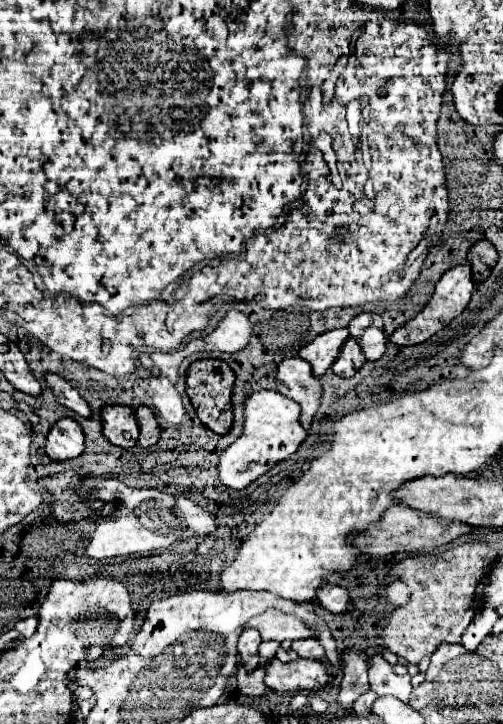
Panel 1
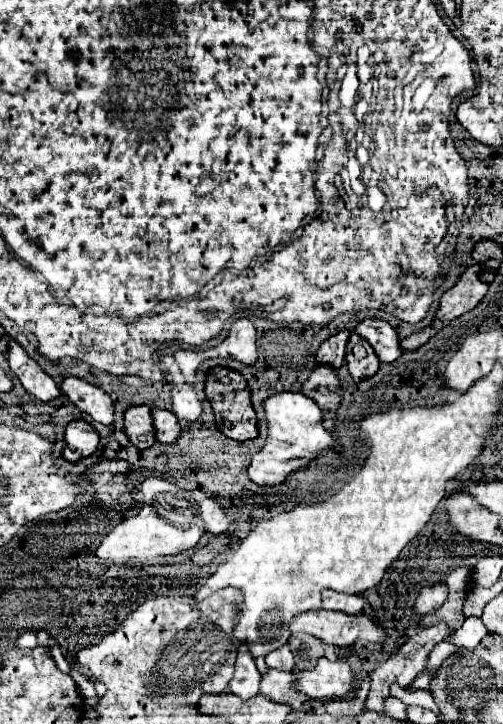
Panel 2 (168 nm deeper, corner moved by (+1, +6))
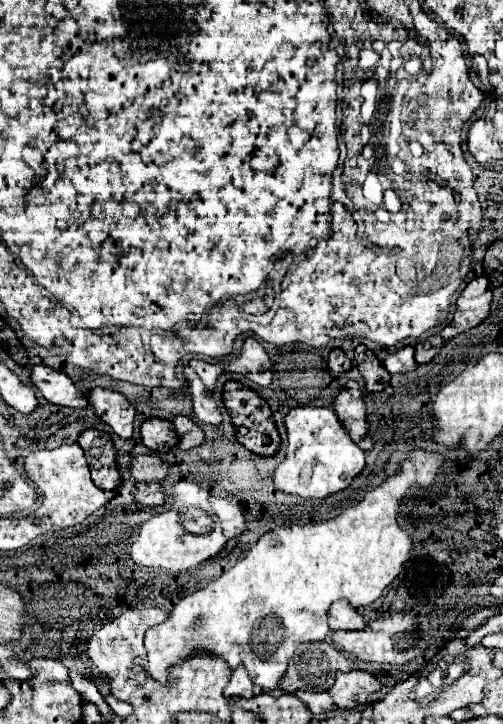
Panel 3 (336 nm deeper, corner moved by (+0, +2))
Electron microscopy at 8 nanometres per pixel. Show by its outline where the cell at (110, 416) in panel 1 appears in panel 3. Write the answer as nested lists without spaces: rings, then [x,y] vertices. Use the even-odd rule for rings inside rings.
[[[162,418],[144,420],[144,424],[140,426],[140,438],[142,444],[154,452],[168,452],[178,442],[172,424]]]

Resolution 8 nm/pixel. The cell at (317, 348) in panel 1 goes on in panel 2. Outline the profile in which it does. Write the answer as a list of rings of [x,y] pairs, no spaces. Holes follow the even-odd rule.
[[[349,330],[337,332],[335,336],[327,338],[319,352],[317,352],[317,362],[319,364],[329,364],[331,368],[341,368],[343,360],[345,360],[345,344],[349,340]]]

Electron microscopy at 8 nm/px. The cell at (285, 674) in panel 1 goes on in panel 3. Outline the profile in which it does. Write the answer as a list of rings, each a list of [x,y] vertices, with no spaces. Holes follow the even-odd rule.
[[[352,670],[338,672],[334,686],[328,688],[328,694],[334,698],[338,708],[358,708],[376,690],[380,690],[380,682],[372,674],[364,670]]]

